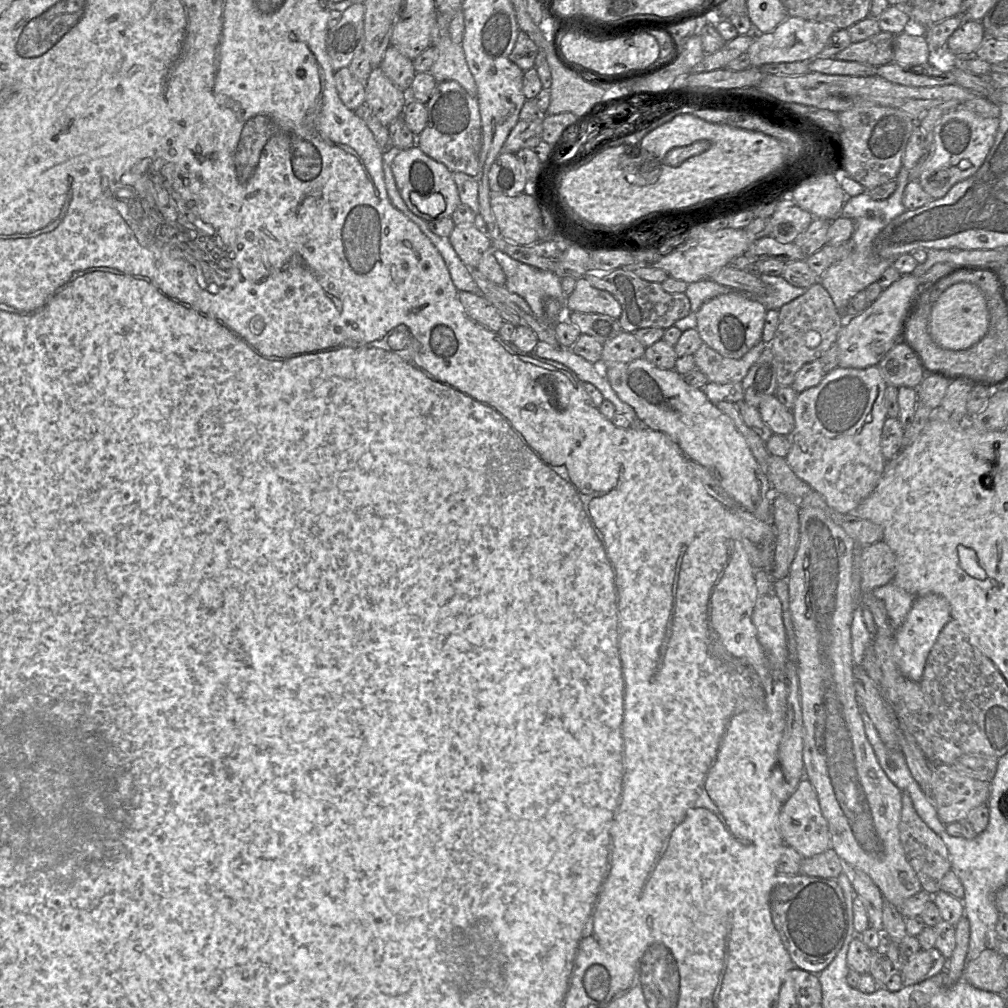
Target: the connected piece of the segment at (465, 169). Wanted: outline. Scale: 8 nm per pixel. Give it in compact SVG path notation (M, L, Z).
M458 82L437 84L427 104L428 120L425 129L416 138L416 145L430 158L444 164L452 173L462 172L477 177L482 150L482 125L477 98L471 96Z

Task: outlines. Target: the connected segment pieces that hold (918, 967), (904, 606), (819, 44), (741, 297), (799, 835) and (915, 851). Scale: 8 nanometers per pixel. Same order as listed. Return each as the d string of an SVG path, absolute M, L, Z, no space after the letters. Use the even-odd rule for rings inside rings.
M936 949L920 950L908 956L907 963L900 971L904 984L917 984L942 972L947 959Z
M893 581L875 588L873 595L883 601L893 631L897 631L909 613L914 596L898 587Z
M788 16L774 30L768 33L756 33L754 42L747 50L751 67L759 68L763 64L810 61L820 54L829 38L839 28L831 22L817 22Z
M731 291L706 301L696 312L697 331L703 342L724 357L739 359L762 340L767 309L753 297Z
M805 777L782 806L778 826L784 843L794 848L803 858L813 857L831 848L828 823L821 812L817 794Z
M902 793L900 842L908 863L920 881L922 891L933 896L940 891L941 880L951 869L949 854L941 838L917 815L908 793Z

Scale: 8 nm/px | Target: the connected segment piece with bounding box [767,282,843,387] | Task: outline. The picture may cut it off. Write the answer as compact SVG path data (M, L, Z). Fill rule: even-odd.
M820 282L778 310L778 326L774 337L767 343L774 355L777 386L791 386L796 373L809 362L819 359L837 340L843 325L843 317Z

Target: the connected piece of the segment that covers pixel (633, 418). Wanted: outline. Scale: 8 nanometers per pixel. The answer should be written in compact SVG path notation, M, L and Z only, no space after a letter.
M538 341L533 353L540 358L565 365L576 374L579 380L593 384L602 393L603 397L614 405L616 413L627 417L631 424L630 428L648 428L639 419L633 407L619 398L598 364L590 363L583 357L573 353L570 349L560 346L552 347L541 341Z

